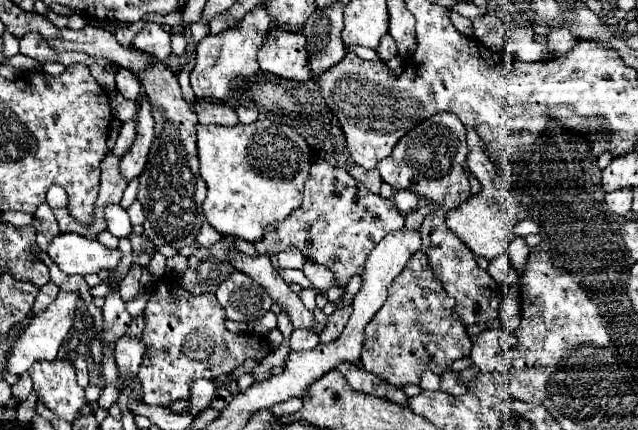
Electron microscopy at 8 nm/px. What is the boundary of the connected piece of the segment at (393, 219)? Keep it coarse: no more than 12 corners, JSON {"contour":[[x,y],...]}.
{"contour":[[316,160],[294,216],[258,254],[296,246],[338,288],[404,226],[392,200]]}

